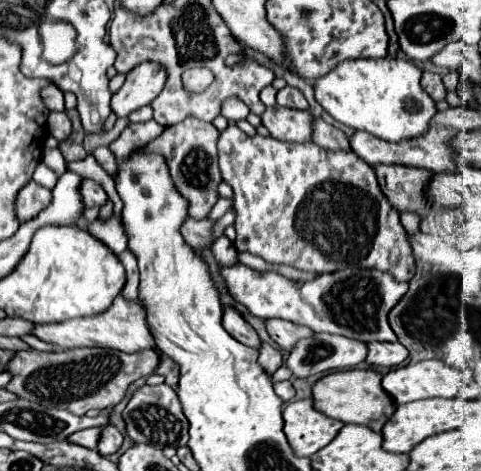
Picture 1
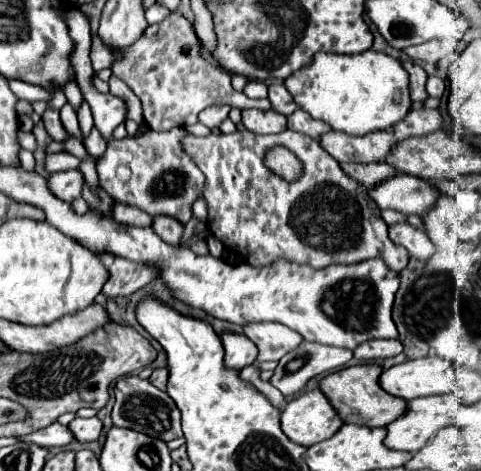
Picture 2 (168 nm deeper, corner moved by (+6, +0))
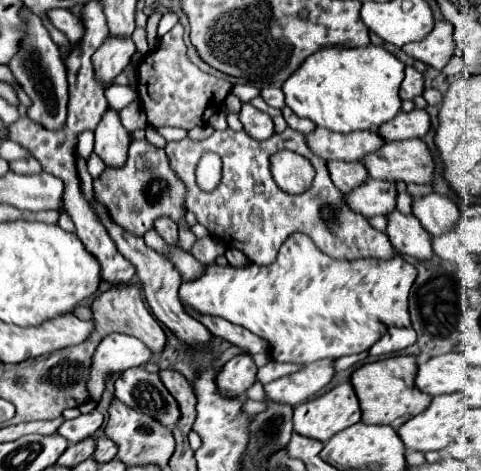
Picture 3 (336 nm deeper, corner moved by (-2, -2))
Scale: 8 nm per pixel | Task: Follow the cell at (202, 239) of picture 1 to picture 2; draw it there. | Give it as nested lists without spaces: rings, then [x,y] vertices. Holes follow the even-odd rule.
[[[154,217],[152,229],[170,245],[178,245],[184,233],[184,225],[180,225],[180,221],[176,221],[174,217]]]

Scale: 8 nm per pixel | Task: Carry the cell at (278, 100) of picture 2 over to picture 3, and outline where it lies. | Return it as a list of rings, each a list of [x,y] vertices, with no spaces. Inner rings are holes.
[[[262,87],[260,89],[260,97],[270,105],[270,107],[276,107],[276,109],[282,109],[286,103],[284,103],[284,95],[278,87]]]

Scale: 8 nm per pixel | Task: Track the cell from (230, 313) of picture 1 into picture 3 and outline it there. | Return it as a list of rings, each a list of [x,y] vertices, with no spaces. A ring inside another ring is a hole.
[[[248,353],[230,359],[216,375],[218,391],[226,399],[244,397],[254,383],[256,383],[256,365],[252,361],[252,355]]]

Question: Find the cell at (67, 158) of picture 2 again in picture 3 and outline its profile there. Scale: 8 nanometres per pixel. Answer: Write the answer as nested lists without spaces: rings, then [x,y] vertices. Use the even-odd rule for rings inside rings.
[[[26,157],[26,159],[18,159],[18,161],[10,161],[8,163],[12,171],[28,175],[28,173],[40,173],[40,163],[36,163],[36,159]]]

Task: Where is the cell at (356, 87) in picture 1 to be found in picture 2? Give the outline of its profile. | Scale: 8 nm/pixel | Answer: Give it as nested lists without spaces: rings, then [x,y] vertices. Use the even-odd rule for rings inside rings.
[[[368,49],[368,51],[364,51],[362,55],[334,55],[334,53],[318,53],[316,57],[314,57],[314,63],[310,65],[310,67],[304,67],[304,69],[300,69],[300,71],[296,71],[292,77],[288,77],[286,79],[286,89],[292,93],[292,97],[294,97],[294,101],[304,109],[304,111],[308,111],[314,119],[322,119],[322,121],[326,121],[332,129],[334,127],[346,127],[346,129],[350,129],[350,131],[342,131],[342,133],[352,133],[352,135],[366,135],[366,133],[372,133],[372,131],[384,131],[386,127],[394,127],[396,123],[400,123],[400,121],[404,121],[404,117],[408,115],[408,111],[410,111],[410,107],[412,107],[412,99],[410,99],[410,89],[408,89],[408,73],[406,73],[406,69],[402,67],[402,63],[400,61],[396,61],[394,57],[390,57],[390,55],[384,55],[384,53],[376,53],[376,51],[372,51],[372,49]]]

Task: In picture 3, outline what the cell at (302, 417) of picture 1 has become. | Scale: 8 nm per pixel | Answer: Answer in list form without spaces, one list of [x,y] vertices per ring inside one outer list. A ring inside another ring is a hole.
[[[342,383],[328,393],[294,407],[294,431],[326,443],[332,435],[362,419],[352,383]]]

